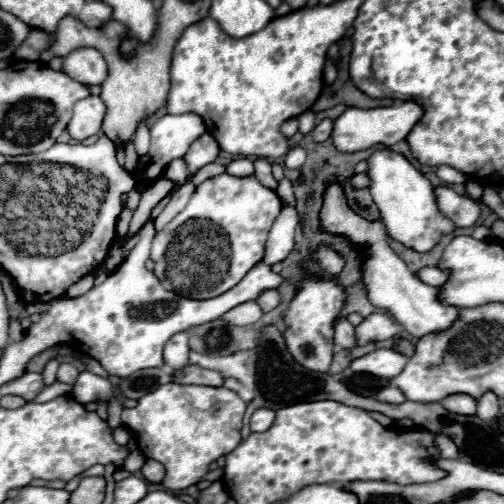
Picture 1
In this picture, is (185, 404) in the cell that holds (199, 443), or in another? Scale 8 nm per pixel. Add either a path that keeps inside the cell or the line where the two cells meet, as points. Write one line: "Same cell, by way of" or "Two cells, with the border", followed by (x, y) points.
Same cell, by way of (180, 428)

